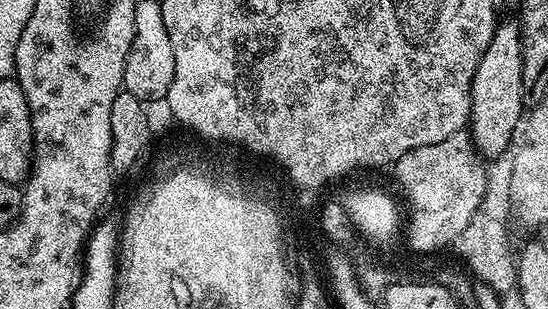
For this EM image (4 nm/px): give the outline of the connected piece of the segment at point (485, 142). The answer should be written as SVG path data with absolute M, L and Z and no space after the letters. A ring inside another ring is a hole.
M497 21L496 31L478 60L472 81L472 144L485 159L496 158L512 142L516 129L521 129L526 114L526 99L522 84L522 44L519 21ZM525 106L525 110L524 110ZM488 157L488 158L487 158Z

